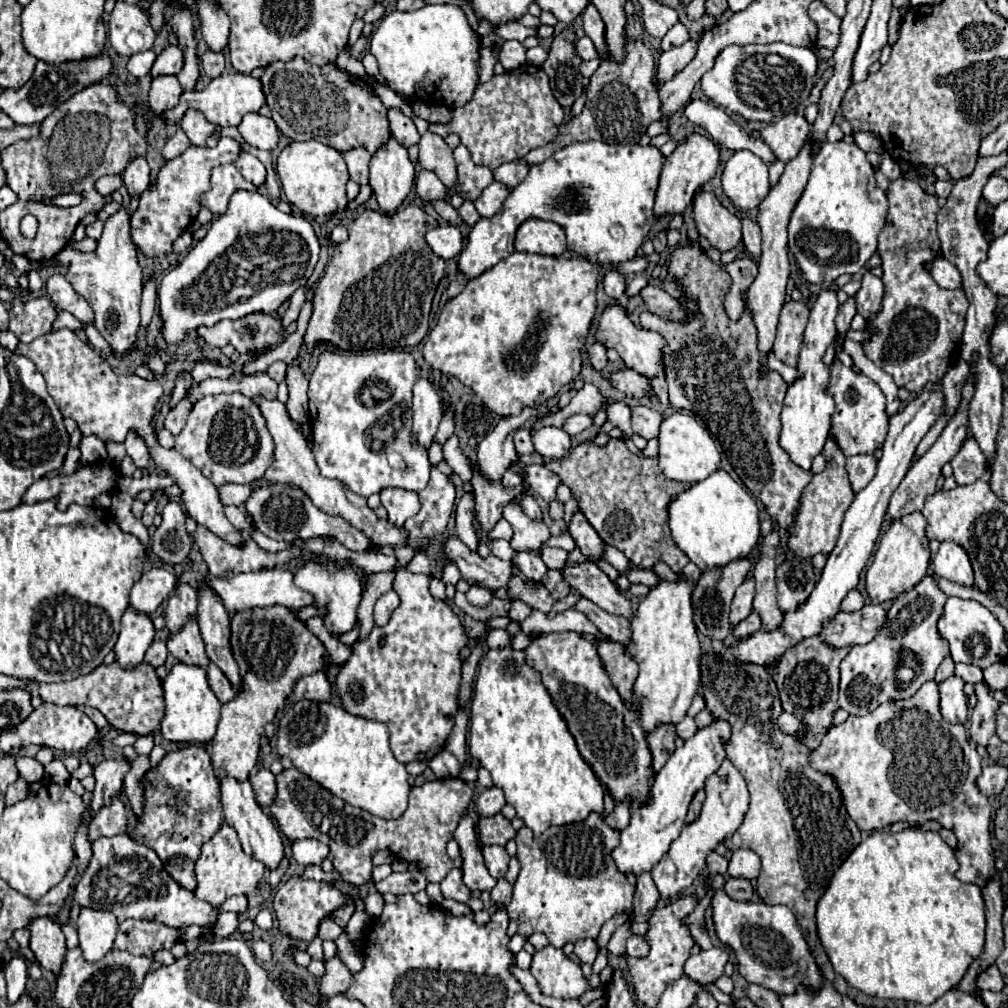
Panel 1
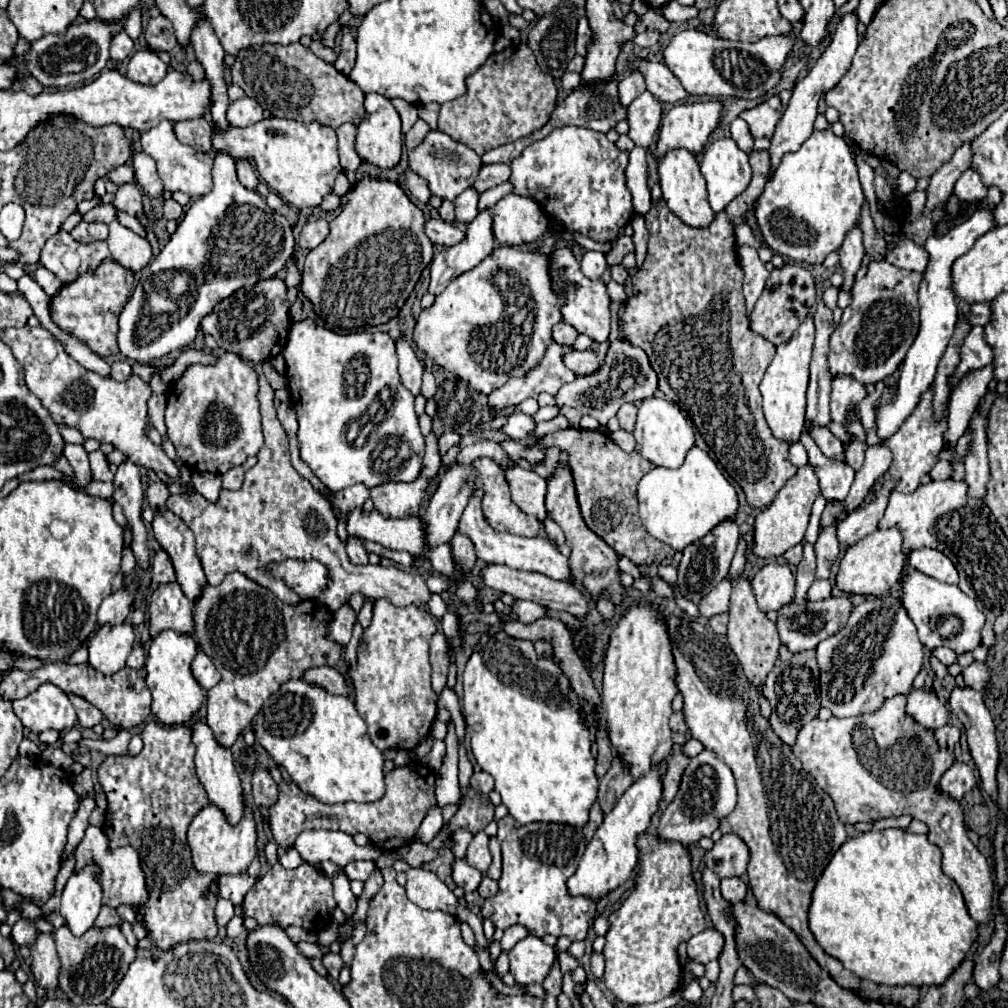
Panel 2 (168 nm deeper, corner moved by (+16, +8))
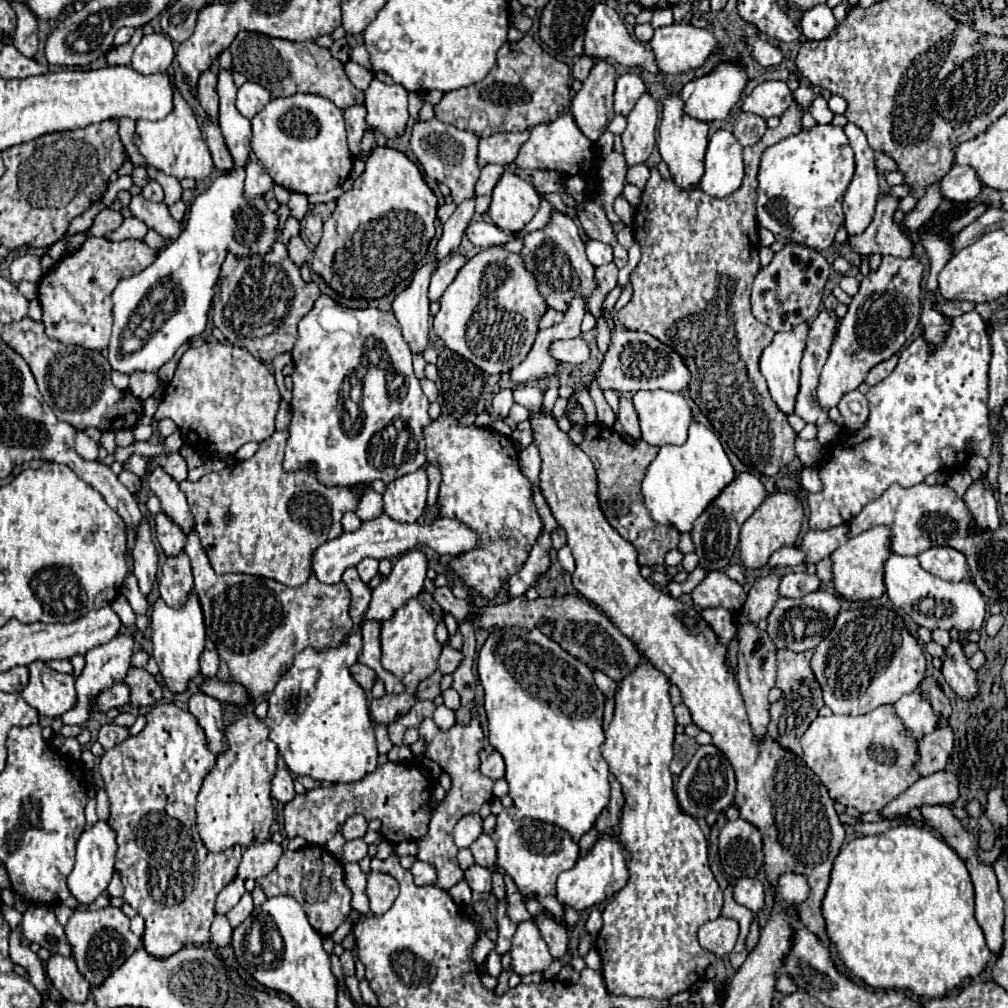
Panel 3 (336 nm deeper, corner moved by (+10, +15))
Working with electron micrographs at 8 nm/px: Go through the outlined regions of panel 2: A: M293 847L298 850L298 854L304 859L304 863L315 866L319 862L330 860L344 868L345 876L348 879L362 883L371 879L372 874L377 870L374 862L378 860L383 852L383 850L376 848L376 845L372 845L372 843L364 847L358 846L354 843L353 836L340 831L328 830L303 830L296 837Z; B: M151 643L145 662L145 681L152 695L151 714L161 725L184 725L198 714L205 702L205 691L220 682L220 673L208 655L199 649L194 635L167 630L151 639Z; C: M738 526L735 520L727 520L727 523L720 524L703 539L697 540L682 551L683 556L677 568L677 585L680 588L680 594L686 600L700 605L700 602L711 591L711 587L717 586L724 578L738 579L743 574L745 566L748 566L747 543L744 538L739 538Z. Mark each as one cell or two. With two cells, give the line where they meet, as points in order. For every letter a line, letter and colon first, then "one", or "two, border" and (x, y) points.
A: two, border (373, 862), (359, 860), (349, 863), (344, 868)
B: two, border (198, 648), (190, 662), (190, 671), (195, 681), (205, 690)
C: two, border (739, 538), (728, 570), (729, 576)

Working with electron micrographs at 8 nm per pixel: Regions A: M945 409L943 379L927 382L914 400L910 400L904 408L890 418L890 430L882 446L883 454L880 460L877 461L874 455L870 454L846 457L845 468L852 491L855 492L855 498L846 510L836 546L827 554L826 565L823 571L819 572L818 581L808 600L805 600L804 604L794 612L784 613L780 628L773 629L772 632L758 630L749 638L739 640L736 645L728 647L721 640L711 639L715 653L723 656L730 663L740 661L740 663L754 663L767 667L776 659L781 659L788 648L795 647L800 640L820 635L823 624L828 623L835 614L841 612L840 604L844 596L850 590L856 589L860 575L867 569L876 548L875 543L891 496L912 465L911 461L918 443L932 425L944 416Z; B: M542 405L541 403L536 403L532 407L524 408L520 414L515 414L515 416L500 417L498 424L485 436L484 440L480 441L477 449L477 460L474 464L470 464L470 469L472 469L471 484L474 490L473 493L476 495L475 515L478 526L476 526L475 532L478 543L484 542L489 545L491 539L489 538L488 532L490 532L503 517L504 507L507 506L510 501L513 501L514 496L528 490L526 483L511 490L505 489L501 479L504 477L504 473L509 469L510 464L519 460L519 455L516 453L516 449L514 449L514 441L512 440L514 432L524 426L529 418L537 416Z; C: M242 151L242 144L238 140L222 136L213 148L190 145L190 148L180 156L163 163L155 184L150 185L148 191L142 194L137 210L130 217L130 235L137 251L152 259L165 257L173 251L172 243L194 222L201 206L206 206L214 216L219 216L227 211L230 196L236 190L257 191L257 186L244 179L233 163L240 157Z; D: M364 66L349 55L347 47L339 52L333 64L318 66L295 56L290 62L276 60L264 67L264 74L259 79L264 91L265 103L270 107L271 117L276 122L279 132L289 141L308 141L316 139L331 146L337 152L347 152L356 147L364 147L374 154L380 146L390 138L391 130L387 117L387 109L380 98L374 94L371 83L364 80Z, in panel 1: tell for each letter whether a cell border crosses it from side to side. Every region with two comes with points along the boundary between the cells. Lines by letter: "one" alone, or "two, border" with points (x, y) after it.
A: two, border (877, 461), (875, 474), (871, 480), (855, 493)
B: two, border (474, 464), (488, 479), (500, 481)
C: two, border (232, 163), (225, 162), (215, 165), (210, 170), (209, 187), (199, 197), (201, 205)
D: two, border (333, 64), (343, 71), (363, 78)

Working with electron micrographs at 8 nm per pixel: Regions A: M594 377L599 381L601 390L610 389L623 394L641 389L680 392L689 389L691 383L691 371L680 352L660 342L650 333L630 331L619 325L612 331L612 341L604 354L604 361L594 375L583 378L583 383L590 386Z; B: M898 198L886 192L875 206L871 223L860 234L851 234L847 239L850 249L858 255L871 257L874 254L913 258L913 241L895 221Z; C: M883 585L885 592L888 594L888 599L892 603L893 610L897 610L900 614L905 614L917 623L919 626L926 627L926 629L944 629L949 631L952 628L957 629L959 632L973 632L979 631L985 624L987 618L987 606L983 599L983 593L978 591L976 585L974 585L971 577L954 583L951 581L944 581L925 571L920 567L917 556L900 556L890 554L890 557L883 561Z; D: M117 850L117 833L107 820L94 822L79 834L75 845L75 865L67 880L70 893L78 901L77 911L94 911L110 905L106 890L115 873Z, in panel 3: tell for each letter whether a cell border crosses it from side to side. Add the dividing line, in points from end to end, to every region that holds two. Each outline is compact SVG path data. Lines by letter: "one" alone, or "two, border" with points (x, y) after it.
A: one
B: one
C: one
D: two, border (105, 893), (99, 894), (89, 903), (80, 902), (78, 904)

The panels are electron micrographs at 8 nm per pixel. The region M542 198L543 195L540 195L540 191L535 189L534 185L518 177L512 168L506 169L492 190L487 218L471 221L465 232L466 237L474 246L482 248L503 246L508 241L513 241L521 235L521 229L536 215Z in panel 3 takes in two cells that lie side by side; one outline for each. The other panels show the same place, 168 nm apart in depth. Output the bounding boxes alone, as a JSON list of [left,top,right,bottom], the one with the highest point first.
[[486,168,542,235],[465,218,518,248]]

